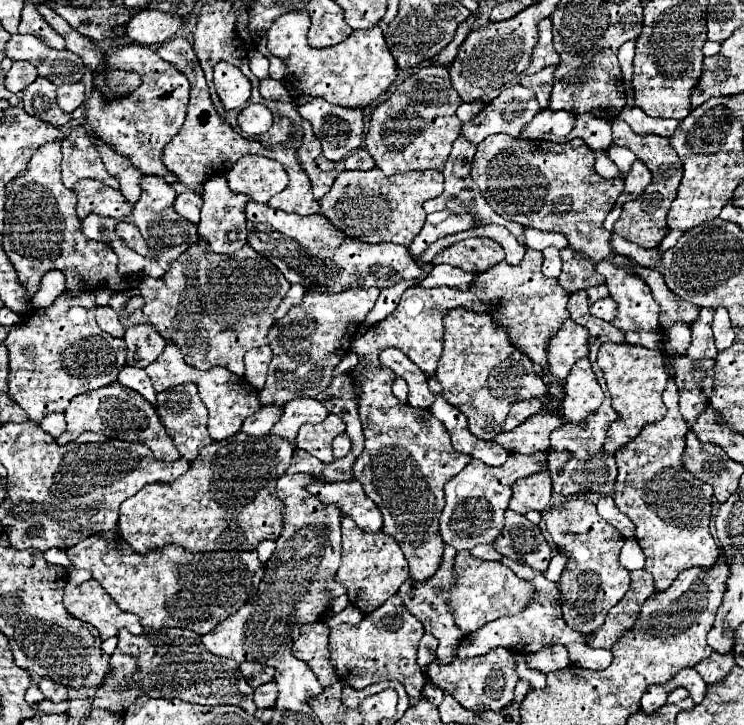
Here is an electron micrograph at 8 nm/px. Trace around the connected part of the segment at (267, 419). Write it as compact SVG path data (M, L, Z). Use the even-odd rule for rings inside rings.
M276 405L260 407L254 415L250 415L250 417L244 421L242 431L248 433L248 435L254 435L254 437L264 437L264 435L268 435L270 429L278 423L280 411L282 411L282 407L276 407Z

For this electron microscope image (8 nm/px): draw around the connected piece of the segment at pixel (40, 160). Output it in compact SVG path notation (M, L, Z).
M44 143L38 147L38 151L32 155L28 167L8 183L6 187L6 219L4 219L4 251L8 259L12 261L16 275L26 289L26 301L36 295L40 289L40 279L52 271L58 269L66 275L66 291L68 295L80 295L80 291L98 291L98 289L112 289L112 291L124 291L128 289L128 283L122 275L118 275L118 259L112 247L108 243L98 243L98 241L88 241L88 237L82 235L82 225L80 219L76 217L76 195L74 191L66 189L62 179L60 179L60 143Z

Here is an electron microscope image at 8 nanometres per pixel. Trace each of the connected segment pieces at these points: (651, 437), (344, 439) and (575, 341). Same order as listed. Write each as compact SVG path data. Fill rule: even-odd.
M670 379L664 389L664 405L668 409L664 419L646 425L632 443L626 443L614 455L618 463L614 501L616 507L636 525L634 537L646 555L646 569L654 575L658 591L668 589L684 569L710 569L720 555L708 529L712 487L708 483L700 483L700 479L684 471L680 463L686 447L684 435L688 425L678 411L674 379Z
M342 433L334 439L334 455L336 457L346 457L350 453L350 449L352 449L352 441L346 433Z
M572 319L552 335L548 341L548 373L542 375L542 381L550 385L552 381L564 381L572 365L588 355L588 331L574 323Z

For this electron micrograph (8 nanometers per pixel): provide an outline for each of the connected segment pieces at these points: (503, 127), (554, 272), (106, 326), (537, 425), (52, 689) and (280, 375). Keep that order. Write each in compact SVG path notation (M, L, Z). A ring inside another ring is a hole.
M514 85L504 89L494 101L490 101L480 115L462 125L470 143L478 145L488 135L508 133L520 137L520 131L534 119L540 111L536 95L532 89Z
M548 247L542 253L544 253L542 273L546 277L558 277L560 275L560 251L556 247Z
M98 307L96 309L96 321L98 327L106 333L110 333L112 337L124 337L124 327L118 321L118 313L112 307Z
M536 413L532 419L524 421L512 431L502 431L494 441L504 447L508 453L538 453L548 451L550 433L560 427L564 421L552 413Z
M40 679L40 689L46 695L46 699L58 703L58 701L66 701L68 699L68 687L64 687L62 683L52 683L52 679Z
M308 289L302 303L276 321L268 333L274 357L270 361L266 387L260 391L260 403L284 405L294 397L316 397L330 387L334 367L350 353L352 337L372 311L378 295L378 289L348 289L342 293Z

